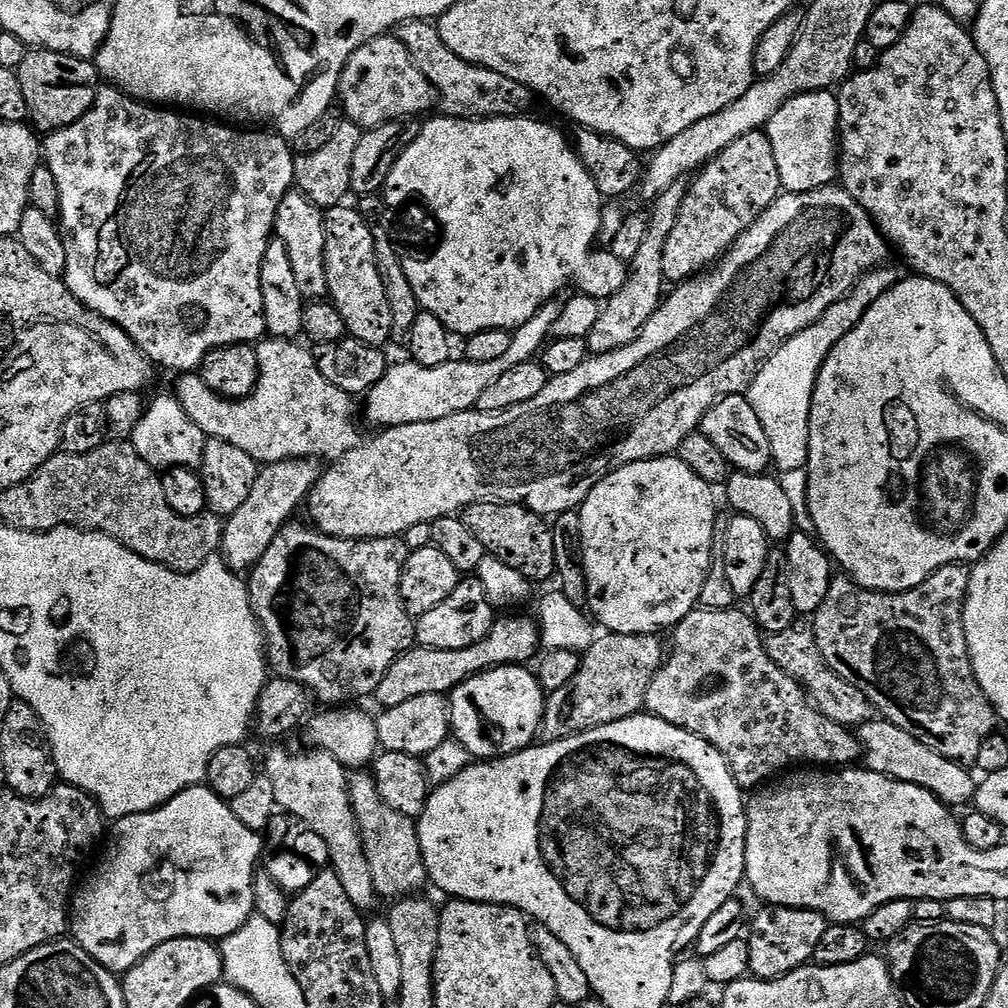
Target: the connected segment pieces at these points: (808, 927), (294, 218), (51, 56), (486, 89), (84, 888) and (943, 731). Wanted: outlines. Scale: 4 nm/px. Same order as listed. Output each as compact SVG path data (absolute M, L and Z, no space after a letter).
M764 906L751 917L750 931L746 936L750 950L749 973L757 980L776 980L804 967L812 960L814 950L818 950L818 941L822 934L826 934L829 923L821 912L809 908Z
M298 190L287 192L278 206L275 239L286 245L290 253L290 263L294 266L294 278L298 282L298 290L302 290L305 301L320 302L327 297L326 282L326 226L324 212L314 206Z
M29 51L18 71L31 123L37 129L45 128L48 134L81 120L95 104L96 93L102 87L102 77L92 60L61 52Z
M409 20L407 24L400 25L398 38L406 46L410 58L416 63L418 70L422 70L425 78L432 83L435 95L439 99L441 96L448 103L447 115L458 116L466 120L493 120L503 116L524 116L531 113L528 111L532 108L534 94L529 88L522 86L522 82L514 82L514 78L506 78L506 74L498 74L494 70L483 68L481 64L471 64L458 58L458 54L454 54L454 50L450 50L450 46L446 46L446 42L442 42L440 29L435 23L427 20Z
M208 786L187 788L179 792L174 798L170 798L160 808L155 808L142 814L130 814L126 818L115 821L111 825L106 836L106 843L95 861L96 869L88 881L79 885L78 891L73 895L70 905L70 936L75 943L80 945L90 958L94 958L103 968L107 968L113 974L129 972L146 954L150 954L162 942L170 942L174 938L186 938L187 936L202 936L205 938L223 938L234 934L255 913L255 878L262 864L264 842L261 833L247 829L235 817L231 803L213 792Z
M947 564L938 570L934 570L934 574L930 574L930 578L926 578L926 582L922 582L922 586L911 588L905 592L871 592L870 589L861 588L860 585L855 584L847 575L837 575L826 594L826 602L822 602L822 606L814 614L810 627L816 634L818 650L822 654L822 658L830 666L830 670L834 670L834 674L838 674L846 682L858 686L858 690L862 690L862 694L866 694L866 698L872 703L873 709L883 719L889 720L891 724L898 726L902 730L906 730L906 734L918 738L918 742L922 742L922 746L930 746L930 750L942 754L954 762L972 766L975 765L979 756L982 742L986 741L997 731L998 717L994 706L986 698L982 686L978 686L976 675L970 662L968 647L966 646L964 603L968 597L968 573L969 569L965 565Z

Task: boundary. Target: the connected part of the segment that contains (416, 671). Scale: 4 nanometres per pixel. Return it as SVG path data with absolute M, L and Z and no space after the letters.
M531 615L497 619L486 634L486 638L482 638L482 642L466 650L451 652L413 646L410 651L404 652L396 659L390 670L386 670L374 694L374 700L380 703L381 709L385 709L402 706L402 702L410 702L410 698L418 698L418 694L448 694L471 676L476 676L487 669L501 668L504 664L527 665L537 659L541 648L540 625Z

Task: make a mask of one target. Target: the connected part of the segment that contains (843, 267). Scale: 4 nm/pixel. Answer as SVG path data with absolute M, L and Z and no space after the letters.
M829 186L825 188L815 189L813 192L806 193L794 193L789 192L787 194L781 194L772 205L768 207L757 218L755 222L750 226L750 230L746 230L741 236L736 239L734 246L723 256L720 260L716 261L714 267L691 279L686 280L675 285L676 288L667 293L661 299L658 310L650 318L650 322L646 322L646 326L642 326L642 330L638 334L638 338L634 338L634 342L630 342L626 346L622 346L618 350L613 352L601 352L599 354L589 355L588 358L582 362L576 370L571 371L568 374L562 374L561 376L552 376L548 381L546 390L542 390L542 394L538 394L535 398L530 398L530 402L522 402L522 406L514 406L510 410L505 412L478 412L475 410L469 410L466 412L459 412L458 414L450 414L446 418L438 418L437 420L431 420L430 422L414 422L413 424L403 424L397 428L386 428L383 429L372 441L361 443L359 448L350 450L346 455L338 461L335 461L322 475L317 479L316 487L312 489L306 501L306 509L312 515L311 523L315 525L319 531L323 532L326 536L333 536L334 538L342 538L343 540L377 540L378 538L386 538L387 536L398 536L403 537L404 533L410 530L412 526L418 525L418 523L432 523L434 520L442 519L444 517L455 517L461 510L470 507L472 504L487 504L489 502L495 502L497 504L522 504L525 508L529 508L531 512L536 512L539 516L545 518L555 518L562 512L570 512L579 509L580 505L584 503L584 499L590 494L590 490L594 486L598 486L598 482L602 482L602 478L606 478L614 470L618 470L622 466L627 464L633 464L639 460L653 460L655 456L671 456L677 451L680 443L687 438L688 435L695 433L699 429L700 421L703 419L710 409L715 406L720 400L730 395L738 395L740 393L747 393L748 387L752 385L752 380L755 378L760 367L768 361L774 353L782 347L790 338L794 338L794 334L798 334L802 330L806 330L806 326L814 326L814 322L818 322L818 318L822 318L822 314L826 314L826 310L830 310L830 306L834 306L834 302L838 302L843 296L848 295L853 288L856 287L857 282L860 281L860 277L869 270L875 270L885 263L884 260L890 253L890 245L887 240L884 239L884 233L880 231L875 220L869 216L868 211L863 208L855 200L849 192L844 191L843 187L840 186Z

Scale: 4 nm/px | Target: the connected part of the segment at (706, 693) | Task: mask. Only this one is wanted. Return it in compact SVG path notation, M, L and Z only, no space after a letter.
M739 607L714 610L713 612L693 610L690 614L686 614L686 618L682 618L675 628L671 629L670 636L672 636L672 644L670 640L670 651L667 653L666 663L657 670L654 678L650 682L648 693L644 699L644 708L653 716L662 718L679 728L684 728L686 731L692 732L695 736L701 736L707 744L714 746L720 751L726 758L726 762L734 774L737 786L742 790L749 790L748 788L752 788L751 790L759 789L765 782L787 773L793 766L855 765L861 759L862 745L854 735L853 729L845 728L843 724L839 724L838 722L830 722L830 718L826 718L814 707L808 693L801 688L799 682L790 674L786 674L786 670L782 670L768 657L766 640L760 628L757 627L756 621L753 620L747 611L740 611L741 609Z

